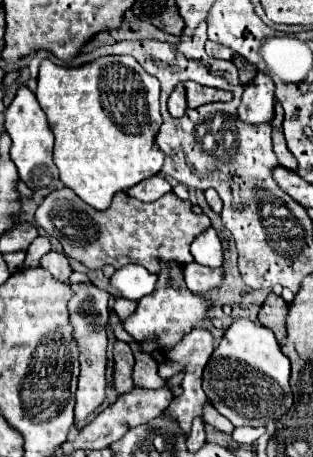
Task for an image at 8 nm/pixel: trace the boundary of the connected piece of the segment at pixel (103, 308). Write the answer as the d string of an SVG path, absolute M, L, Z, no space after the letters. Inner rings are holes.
M73 284L73 298L69 300L69 322L73 326L73 338L79 346L79 388L77 388L77 406L75 406L75 422L83 422L89 418L105 400L107 392L107 320L109 320L109 292L89 286L89 284Z

